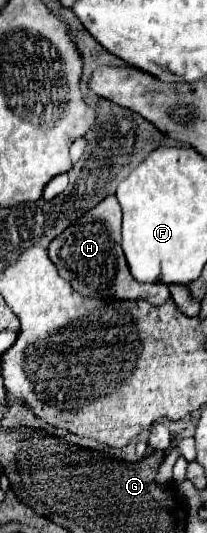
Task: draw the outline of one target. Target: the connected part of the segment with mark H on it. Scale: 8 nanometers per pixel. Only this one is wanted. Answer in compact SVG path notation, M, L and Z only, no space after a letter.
M115 195L105 197L91 211L73 221L61 235L49 243L49 257L59 269L59 275L85 297L115 297L115 299L145 299L161 305L169 299L169 289L163 283L139 283L133 279L125 253L121 249L121 207Z

